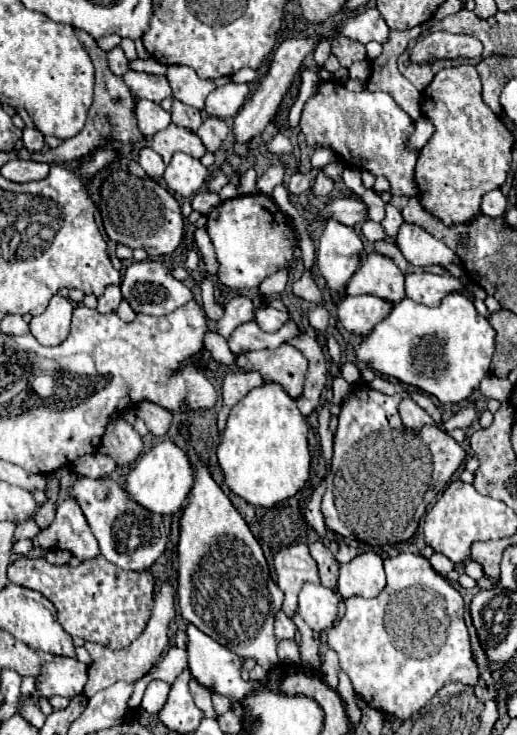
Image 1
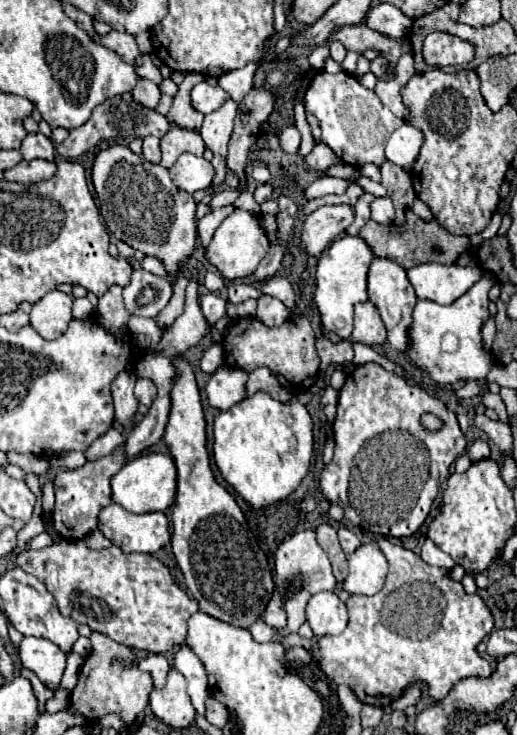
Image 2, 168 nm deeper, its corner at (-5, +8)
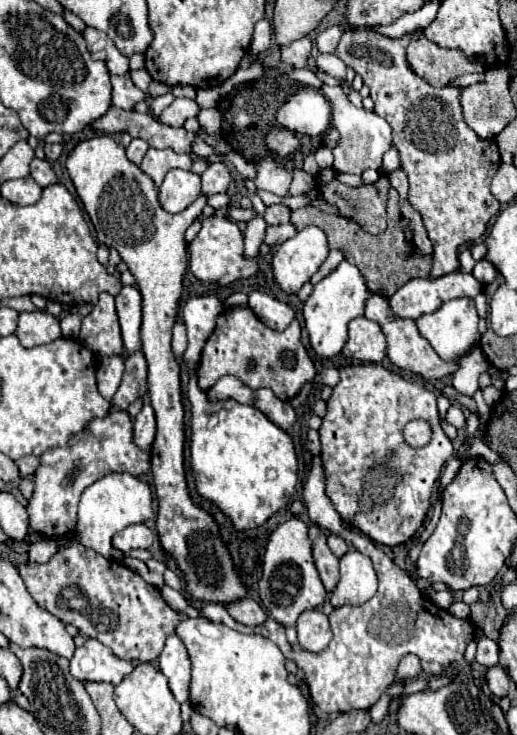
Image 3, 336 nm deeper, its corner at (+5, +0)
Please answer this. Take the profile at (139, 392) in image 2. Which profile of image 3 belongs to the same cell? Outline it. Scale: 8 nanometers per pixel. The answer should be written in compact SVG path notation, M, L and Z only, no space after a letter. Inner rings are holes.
M136 352L134 356L126 358L126 370L124 378L118 386L118 392L112 398L112 406L126 410L136 398L146 396L146 358L144 354Z

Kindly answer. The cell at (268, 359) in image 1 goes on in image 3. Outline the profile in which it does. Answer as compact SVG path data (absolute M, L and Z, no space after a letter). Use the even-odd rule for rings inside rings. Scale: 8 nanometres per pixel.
M238 306L238 308L226 308L218 316L218 324L210 338L206 340L206 346L202 350L200 366L198 366L198 386L200 390L210 390L218 378L230 374L240 378L246 386L258 390L258 388L270 388L280 400L290 402L302 384L312 382L316 376L316 368L300 340L300 322L294 320L284 332L276 332L268 328L248 306ZM282 350L294 350L296 352L296 368L288 370L282 366L280 354ZM254 360L256 368L248 370L248 362Z

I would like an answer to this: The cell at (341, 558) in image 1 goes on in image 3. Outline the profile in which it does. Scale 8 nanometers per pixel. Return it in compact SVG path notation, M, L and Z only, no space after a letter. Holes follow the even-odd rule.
M330 534L328 536L328 548L334 552L334 556L338 556L338 558L342 558L346 552L348 552L348 544L340 538L340 536L336 536L336 534Z

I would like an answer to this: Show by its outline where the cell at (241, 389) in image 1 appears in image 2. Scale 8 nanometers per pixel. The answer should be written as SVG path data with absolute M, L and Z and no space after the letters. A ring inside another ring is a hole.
M260 366L260 368L256 368L256 370L252 370L248 374L246 396L254 396L258 390L268 392L276 400L288 400L290 398L290 394L280 386L280 382L276 380L276 376L266 366Z

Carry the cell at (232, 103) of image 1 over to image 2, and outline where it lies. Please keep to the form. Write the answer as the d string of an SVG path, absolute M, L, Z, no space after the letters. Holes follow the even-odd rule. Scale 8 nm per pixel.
M204 80L192 88L192 106L202 114L218 110L226 100L230 100L230 94L220 84L212 86Z

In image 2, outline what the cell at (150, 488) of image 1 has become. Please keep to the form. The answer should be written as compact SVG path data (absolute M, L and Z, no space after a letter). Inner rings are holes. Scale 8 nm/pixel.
M152 452L136 456L124 464L124 468L112 478L112 500L130 512L154 512L168 510L176 500L178 472L174 458L168 452Z

